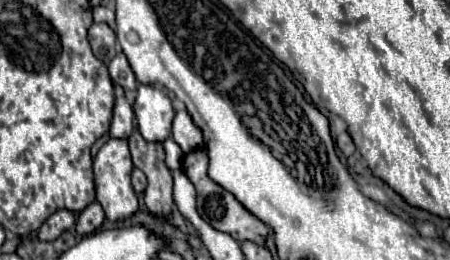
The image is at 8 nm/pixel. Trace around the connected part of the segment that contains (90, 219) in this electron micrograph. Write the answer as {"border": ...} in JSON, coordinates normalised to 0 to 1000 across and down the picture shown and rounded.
{"border":[[[204,773],[200,788],[191,788],[182,812],[178,812],[178,835],[169,850],[169,888],[178,904],[200,904],[209,896],[231,850],[231,812],[222,796],[218,773]]]}

